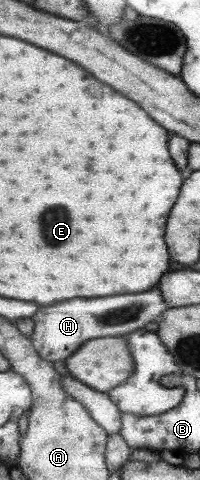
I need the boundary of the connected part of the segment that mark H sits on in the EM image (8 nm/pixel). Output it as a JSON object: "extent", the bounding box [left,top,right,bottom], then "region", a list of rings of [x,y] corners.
{"extent":[32,290,168,363],"region":[[[159,290],[145,294],[119,294],[109,298],[75,298],[69,302],[43,306],[32,317],[32,346],[44,360],[53,363],[65,361],[77,353],[85,342],[93,338],[124,336],[145,327],[149,322],[157,322],[165,310],[168,310],[168,304],[164,302]]]}

